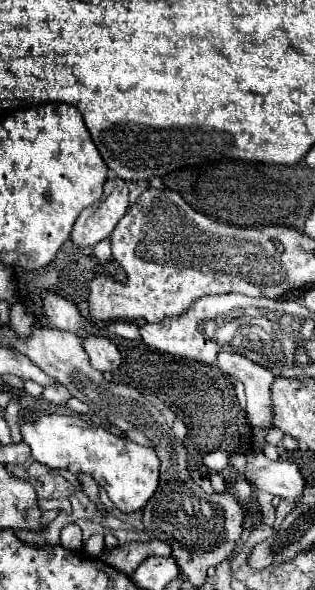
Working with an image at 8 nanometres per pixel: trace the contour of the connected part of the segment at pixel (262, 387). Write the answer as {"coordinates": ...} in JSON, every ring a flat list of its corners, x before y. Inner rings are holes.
{"coordinates":[[224,351,217,355,217,365,223,373,243,382,247,399,246,410,253,427,257,427,257,449,263,449,265,439,261,435,261,427,273,427,269,409,269,389,275,375,243,355]]}

